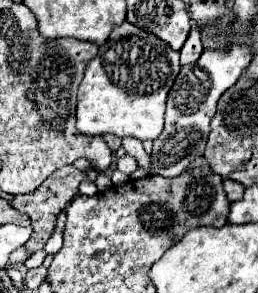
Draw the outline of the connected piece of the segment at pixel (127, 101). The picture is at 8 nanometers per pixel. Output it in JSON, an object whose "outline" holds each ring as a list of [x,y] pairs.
{"outline":[[[124,21],[116,27],[108,41],[98,49],[98,55],[88,63],[84,79],[78,87],[78,107],[76,107],[76,127],[84,135],[106,135],[112,133],[116,137],[136,137],[140,141],[156,139],[164,127],[164,111],[166,111],[166,95],[180,71],[178,53],[172,51],[162,39],[144,29]]]}

